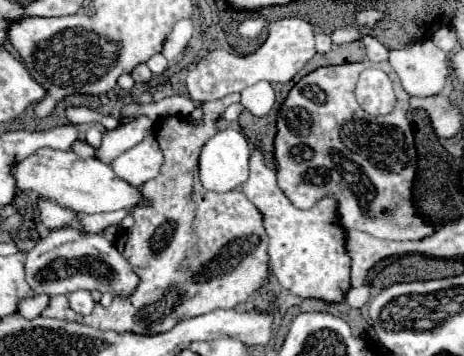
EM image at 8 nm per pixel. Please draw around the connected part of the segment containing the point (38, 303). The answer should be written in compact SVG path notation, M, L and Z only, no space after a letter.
M33 295L33 297L27 297L19 303L19 309L17 313L23 315L25 319L35 319L49 303L49 297L47 295Z

